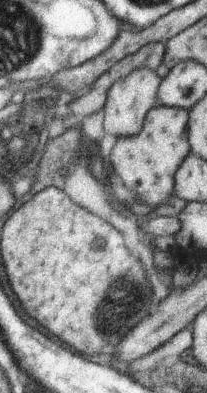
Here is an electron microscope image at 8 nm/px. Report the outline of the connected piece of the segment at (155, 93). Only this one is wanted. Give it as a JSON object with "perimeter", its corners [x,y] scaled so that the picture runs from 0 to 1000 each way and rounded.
{"perimeter":[[[715,170],[657,176],[638,191],[575,206],[541,221],[522,262],[507,277],[507,338],[580,349],[657,349],[696,333],[715,293],[749,277],[768,262],[768,237],[787,204],[758,181]]]}

